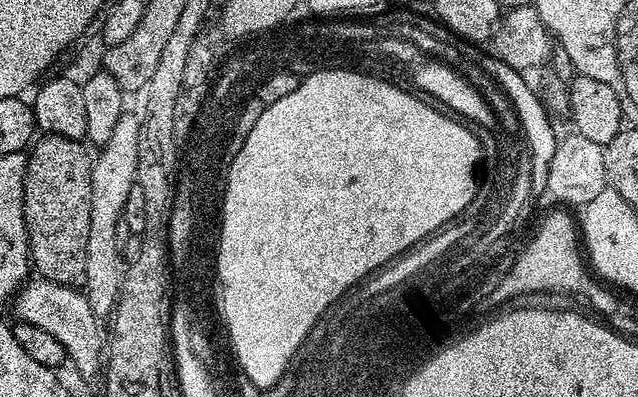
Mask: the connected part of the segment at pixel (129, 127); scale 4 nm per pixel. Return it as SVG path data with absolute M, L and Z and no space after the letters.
M123 114L115 126L111 138L106 144L100 145L98 154L93 161L93 173L91 174L91 230L87 241L87 266L83 283L83 293L89 299L91 310L98 318L112 317L117 310L117 303L121 297L121 287L125 281L127 261L123 255L123 240L117 237L117 231L122 231L125 207L127 206L131 190L137 184L139 164L139 138L141 121L135 115Z

